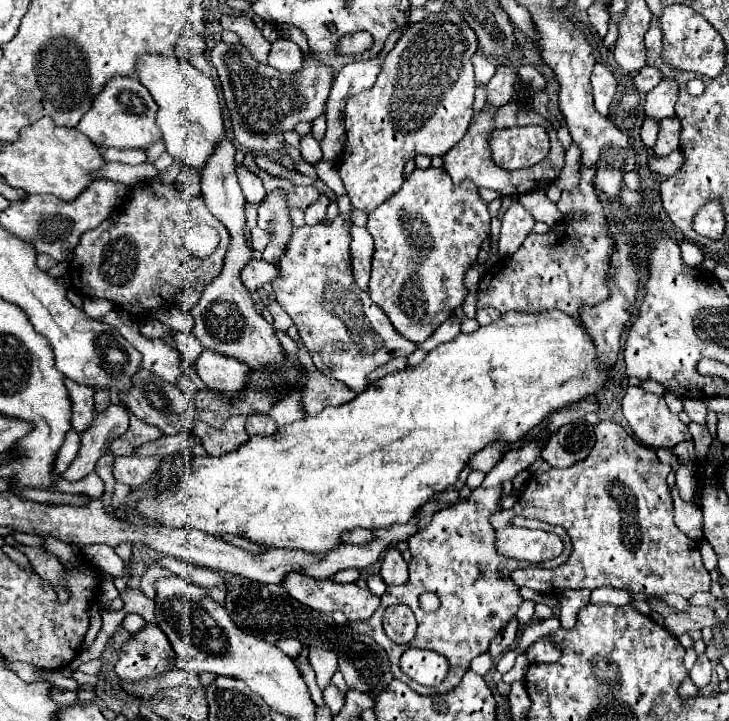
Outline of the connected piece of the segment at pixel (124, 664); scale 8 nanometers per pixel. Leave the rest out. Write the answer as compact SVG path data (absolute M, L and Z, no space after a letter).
M146 623L138 633L134 633L124 643L120 659L114 665L114 671L120 679L136 683L138 679L148 679L152 675L158 675L158 673L164 673L164 671L172 669L172 655L174 655L174 651L172 651L166 635L154 623Z

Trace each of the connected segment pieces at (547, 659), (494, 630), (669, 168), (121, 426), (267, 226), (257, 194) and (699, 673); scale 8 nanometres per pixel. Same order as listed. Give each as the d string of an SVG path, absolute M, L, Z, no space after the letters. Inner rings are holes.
M548 637L538 639L526 653L528 653L528 661L532 663L552 663L554 659L560 659L560 649L552 645Z
M526 443L516 451L510 451L504 455L500 463L494 465L494 469L486 475L482 485L472 491L472 495L464 501L458 501L442 511L438 511L430 525L416 535L408 539L408 547L412 553L410 561L410 579L406 585L400 587L388 587L382 595L382 603L376 609L376 613L370 619L364 621L348 621L348 625L360 633L372 637L388 655L390 669L396 679L404 681L406 685L412 685L416 693L422 695L438 695L444 691L450 691L456 687L462 679L462 675L468 671L468 665L474 657L488 651L490 641L498 635L498 631L510 621L510 617L516 615L518 607L522 605L522 597L518 593L518 587L512 585L510 571L516 567L524 567L524 561L516 561L512 557L504 557L496 549L496 531L490 525L490 515L500 511L500 493L502 483L508 479L514 479L520 471L530 467L540 453L542 443ZM424 591L432 591L440 597L442 605L434 613L426 613L418 605L418 597ZM404 603L408 605L418 621L416 637L408 645L396 645L392 643L384 629L382 629L382 613L390 605ZM408 647L418 649L432 649L448 659L448 675L438 687L422 687L416 681L412 681L408 675L404 675L398 667L398 661L402 653Z
M680 149L673 151L669 156L664 157L664 159L656 159L652 153L648 155L648 167L650 171L654 173L660 173L660 175L674 175L676 171L680 171L680 167L684 165L684 156Z
M110 403L102 413L96 411L94 423L80 433L80 451L70 467L62 473L68 481L80 481L86 477L96 461L108 451L110 443L126 433L128 429L128 409L122 403Z
M278 191L268 195L266 201L258 209L258 227L272 233L272 243L262 253L262 259L268 263L276 263L276 259L284 253L288 235L292 231L288 213L290 209L284 203L284 195L280 195Z
M236 163L236 177L238 177L238 183L240 183L242 193L244 193L248 203L258 203L266 197L262 179L258 175L250 173L242 163Z
M698 655L698 661L694 663L694 667L690 669L690 679L698 685L698 687L704 687L710 683L710 673L712 673L712 667L710 667L710 661L706 655Z

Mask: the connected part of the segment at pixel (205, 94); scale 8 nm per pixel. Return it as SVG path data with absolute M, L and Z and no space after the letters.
M140 55L136 63L140 83L158 103L156 123L162 131L166 151L176 161L186 161L192 169L202 169L218 141L224 137L220 99L212 77L176 55Z

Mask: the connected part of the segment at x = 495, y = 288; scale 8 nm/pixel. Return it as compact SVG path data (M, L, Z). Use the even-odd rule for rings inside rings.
M580 163L580 181L574 189L562 191L562 197L558 201L560 213L564 219L556 223L546 235L536 235L528 233L520 249L510 255L498 259L482 277L478 285L478 307L496 307L500 313L508 311L544 311L544 309L560 309L566 315L572 315L578 319L578 307L580 305L596 305L602 303L608 297L608 287L606 287L606 271L610 267L610 255L614 251L614 243L608 237L608 221L604 217L602 203L598 199L596 187L594 187L594 177L596 169L584 169ZM572 213L584 213L580 221L572 221Z

